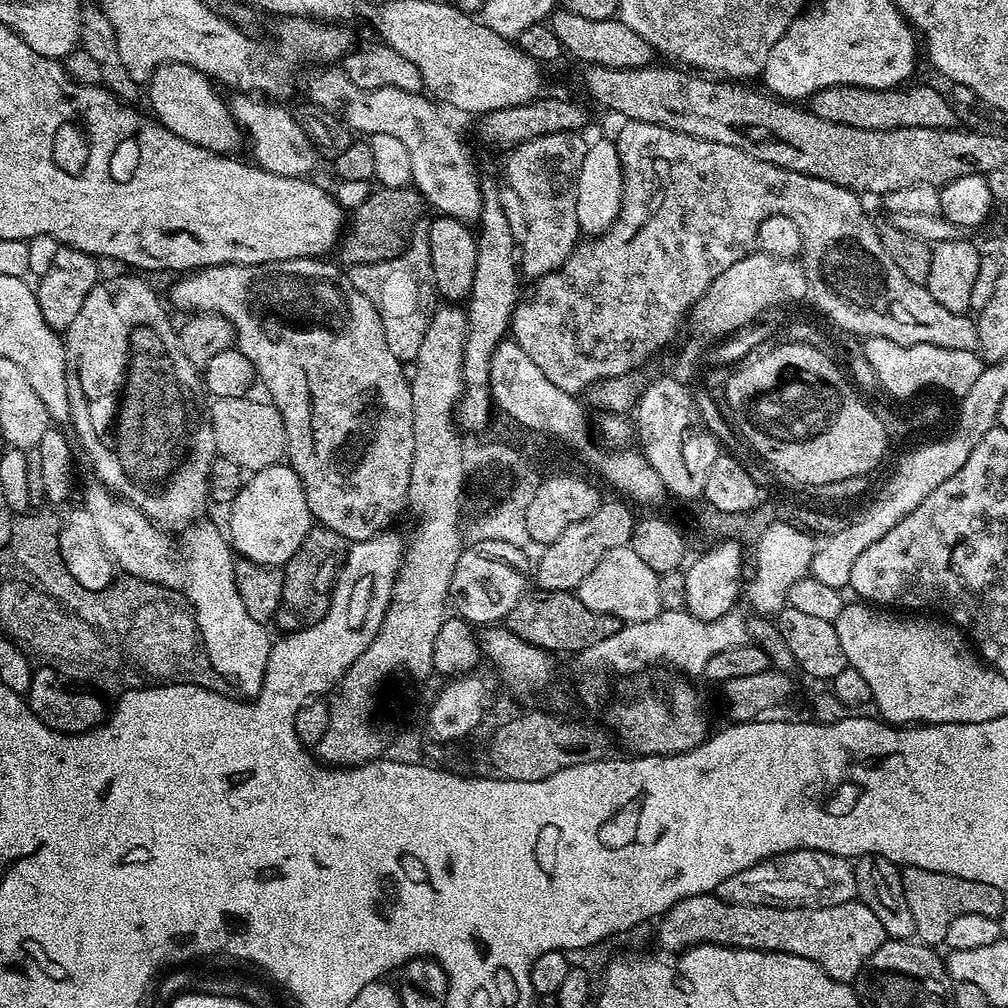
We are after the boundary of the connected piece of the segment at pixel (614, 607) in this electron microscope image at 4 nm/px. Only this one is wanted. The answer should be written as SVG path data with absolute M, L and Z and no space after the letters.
M630 546L615 548L606 553L574 591L582 606L617 616L620 621L630 624L646 622L662 610L658 602L658 573L650 570L650 566L646 566L646 562L642 562L642 558L638 558Z

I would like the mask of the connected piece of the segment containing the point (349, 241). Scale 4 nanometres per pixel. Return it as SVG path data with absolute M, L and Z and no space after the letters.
M377 187L356 209L350 212L350 223L338 244L339 263L344 266L373 264L398 255L407 245L413 228L417 227L420 211L426 208L415 187Z

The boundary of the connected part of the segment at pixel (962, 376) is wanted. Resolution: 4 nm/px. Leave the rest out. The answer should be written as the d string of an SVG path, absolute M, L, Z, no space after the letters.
M877 336L867 337L863 344L862 354L874 361L884 383L899 394L912 392L917 385L925 384L928 380L945 384L955 392L966 394L970 386L974 386L982 367L981 357L973 350L950 350L929 344L899 344L890 342L890 338Z

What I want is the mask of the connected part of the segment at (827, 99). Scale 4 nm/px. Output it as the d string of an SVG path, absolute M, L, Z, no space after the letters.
M916 84L913 88L859 88L858 86L834 86L810 97L810 111L826 122L838 122L842 126L858 126L862 130L894 130L895 128L954 128L957 127L957 109L947 95L928 84Z

